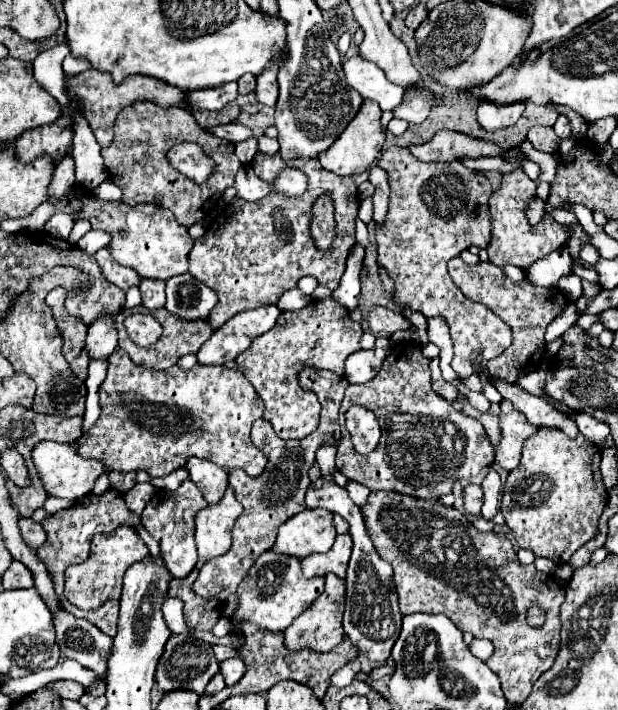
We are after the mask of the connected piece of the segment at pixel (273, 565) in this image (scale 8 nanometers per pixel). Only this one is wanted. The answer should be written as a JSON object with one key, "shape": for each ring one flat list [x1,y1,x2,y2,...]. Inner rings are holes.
{"shape":[[275,551,261,553,243,583,237,589,239,595,239,607,233,615,233,631,239,631,239,621,247,619,255,623,257,627,269,629,269,631,283,631,287,629,297,615,301,615,313,601,323,593,325,577,303,577,301,571,301,559,295,559,291,555,279,555]]}

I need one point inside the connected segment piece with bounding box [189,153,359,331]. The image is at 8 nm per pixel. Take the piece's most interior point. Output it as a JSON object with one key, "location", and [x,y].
{"location":[254,252]}

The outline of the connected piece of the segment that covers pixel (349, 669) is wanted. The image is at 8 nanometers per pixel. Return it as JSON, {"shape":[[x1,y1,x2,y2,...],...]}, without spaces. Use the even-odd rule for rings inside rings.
{"shape":[[359,659,347,661,347,665,343,665,341,669,337,669,337,671,335,671,335,675,331,677,331,679,333,679,333,681,331,681,331,685,335,685,335,687,347,687,347,685,355,679,355,675,359,673,359,669,361,669]]}

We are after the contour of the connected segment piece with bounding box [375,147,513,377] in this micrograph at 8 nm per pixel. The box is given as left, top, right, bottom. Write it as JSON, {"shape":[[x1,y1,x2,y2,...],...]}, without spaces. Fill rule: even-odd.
{"shape":[[389,147,381,153,377,159,377,165,387,171,389,175,389,211,383,221,383,225,375,227,377,237,377,263,387,271,387,275,395,283,395,291,391,295,393,303,399,309,411,309,423,313,427,319,431,317,443,317,451,331,451,341,455,345,455,357,453,367,457,375,469,377,477,365,501,355,513,341,511,329,487,307,481,303,469,301,451,281,447,273,447,261,451,257,457,257,461,251,469,249,471,245,477,245,485,249,491,241,491,223,489,223,489,197,493,193,489,179,473,169,463,167,459,161,451,163,423,163,411,155,405,147]]}

